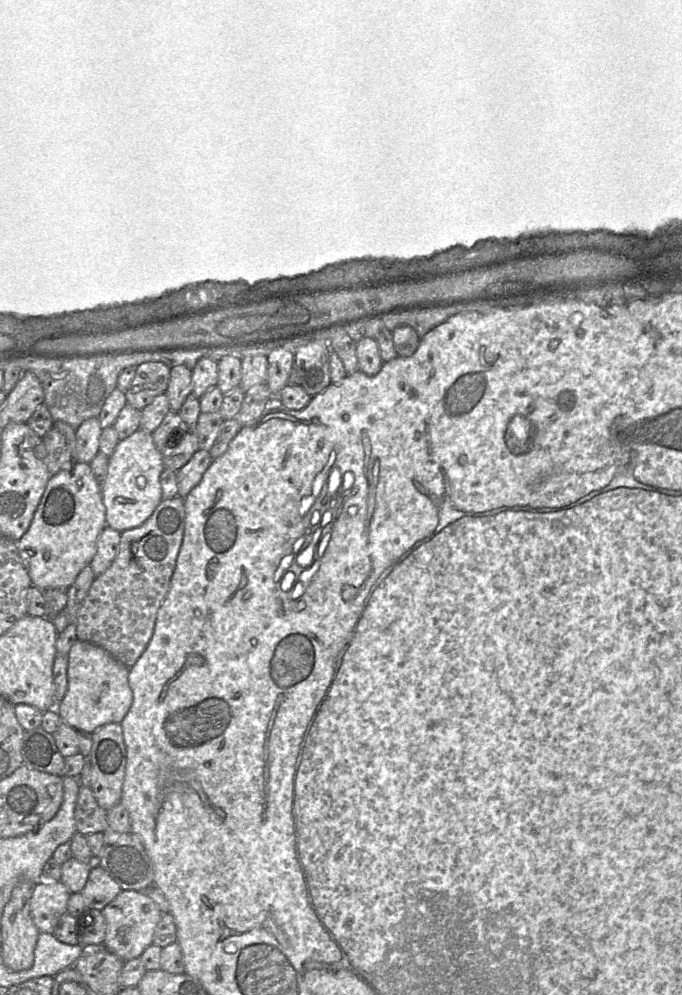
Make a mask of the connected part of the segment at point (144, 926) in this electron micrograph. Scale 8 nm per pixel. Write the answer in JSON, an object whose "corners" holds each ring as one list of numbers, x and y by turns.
{"corners":[[122,890,101,913,106,922,103,944,124,961,139,958,153,943,155,928,162,917,157,904,144,893,135,890]]}

